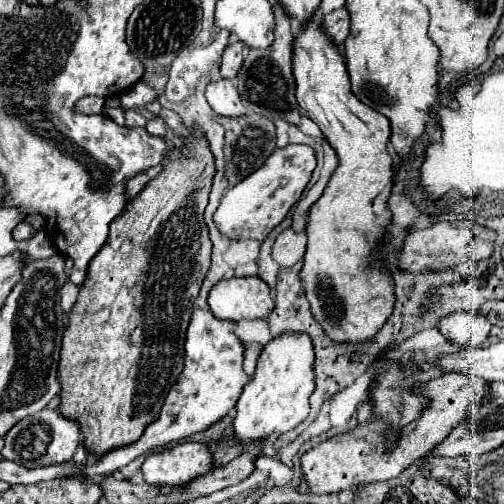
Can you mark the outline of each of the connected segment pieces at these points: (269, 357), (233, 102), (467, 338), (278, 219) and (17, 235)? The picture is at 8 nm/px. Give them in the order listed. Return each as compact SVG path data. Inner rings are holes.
M292 333L292 335L280 335L278 339L272 339L260 353L258 357L258 365L256 365L256 373L252 383L248 383L236 403L236 419L234 419L234 435L244 441L244 443L254 443L254 441L262 441L268 439L270 435L280 435L286 433L290 429L294 429L298 423L302 423L308 413L310 413L310 405L308 405L308 397L314 391L314 371L312 371L312 363L314 363L314 349L310 343L308 335L302 333Z
M212 79L206 85L206 99L210 103L210 107L218 113L218 115L226 115L226 117L236 117L236 115L244 115L246 107L242 107L238 89L234 87L232 79Z
M456 311L438 321L440 333L454 345L470 347L486 341L492 323L478 311Z
M286 145L276 149L266 163L242 179L238 185L230 187L214 213L214 223L218 231L230 239L256 239L264 241L266 235L282 223L286 213L296 205L304 187L308 185L312 171L316 169L316 153L308 145Z
M18 223L18 225L14 227L14 231L12 231L12 237L14 237L16 241L24 241L24 239L34 237L34 233L36 233L36 229L34 229L32 225L28 225L28 223Z

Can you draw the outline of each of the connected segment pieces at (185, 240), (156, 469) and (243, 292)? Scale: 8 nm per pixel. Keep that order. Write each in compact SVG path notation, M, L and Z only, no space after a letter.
M196 127L196 131L186 133L182 143L184 143L186 153L176 157L174 161L166 163L164 169L160 171L160 175L150 179L150 183L136 195L136 199L132 199L128 203L126 211L122 215L118 215L118 219L114 219L114 223L110 223L108 241L98 251L98 255L90 261L90 267L88 267L86 279L80 287L78 299L76 299L76 303L70 309L70 315L68 315L70 323L68 323L66 333L64 333L64 343L62 343L62 351L60 351L60 367L58 367L58 379L60 379L60 385L62 385L60 411L64 415L70 415L72 419L76 419L82 425L84 445L92 447L96 455L102 455L102 453L106 453L114 447L120 447L120 445L134 443L142 435L146 425L152 423L154 419L158 419L158 411L160 411L160 407L162 407L162 403L164 403L164 399L170 391L170 385L178 379L178 375L184 367L184 339L186 339L186 327L188 327L190 317L192 317L192 301L190 299L198 297L202 281L204 281L204 277L210 269L212 243L208 239L208 227L204 223L204 209L208 205L212 181L214 181L214 175L216 175L216 163L214 163L214 155L210 151L208 141L204 139L204 135L198 127Z
M178 443L172 449L154 451L142 463L150 485L184 485L212 469L212 453L202 443Z
M232 277L216 283L208 293L208 307L214 317L240 321L266 317L274 301L270 287L258 277Z

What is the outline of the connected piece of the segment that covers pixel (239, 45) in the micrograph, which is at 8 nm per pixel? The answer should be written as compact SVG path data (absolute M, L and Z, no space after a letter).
M242 41L226 45L226 51L224 51L222 63L220 63L222 77L234 77L238 73L238 69L242 67L242 49L244 49Z

